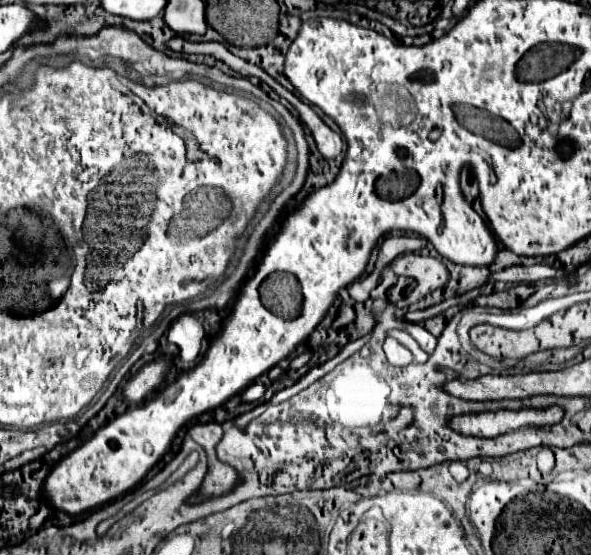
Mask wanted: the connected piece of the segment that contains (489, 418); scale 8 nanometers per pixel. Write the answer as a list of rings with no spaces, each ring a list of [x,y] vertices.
[[[523,409],[523,411],[485,411],[479,415],[463,415],[453,419],[453,429],[463,431],[463,435],[497,437],[529,425],[553,425],[561,421],[561,409]]]

